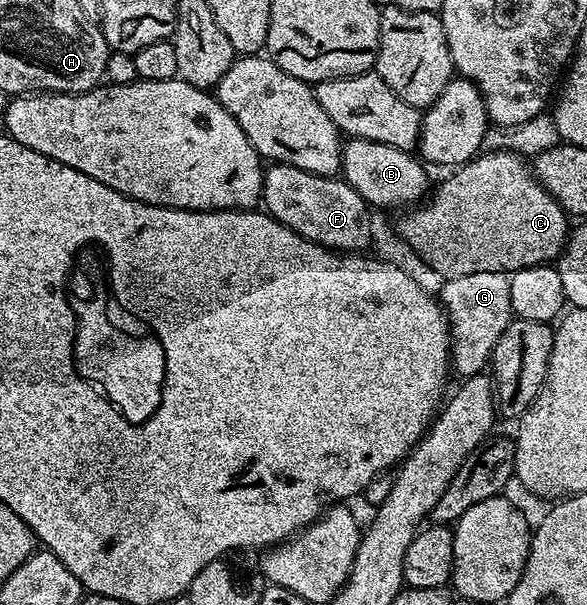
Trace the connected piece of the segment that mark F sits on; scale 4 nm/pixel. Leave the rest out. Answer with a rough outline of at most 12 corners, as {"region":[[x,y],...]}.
{"region":[[285,162],[261,202],[279,224],[334,252],[370,249],[371,207],[344,177]]}

